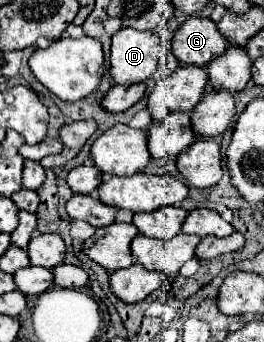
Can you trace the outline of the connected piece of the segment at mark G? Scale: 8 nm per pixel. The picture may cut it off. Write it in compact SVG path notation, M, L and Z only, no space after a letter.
M190 16L174 34L172 52L180 62L206 66L214 56L224 54L228 42L220 38L216 24L210 18Z

